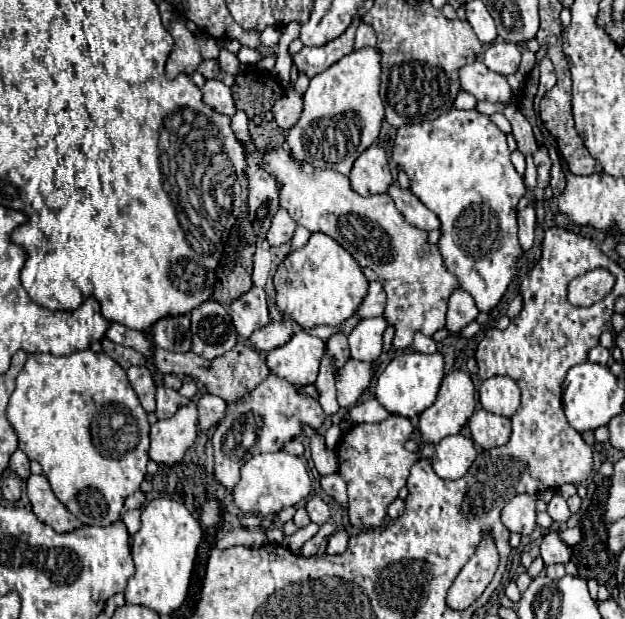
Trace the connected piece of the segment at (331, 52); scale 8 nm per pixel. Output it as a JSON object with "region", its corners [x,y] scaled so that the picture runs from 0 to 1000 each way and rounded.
{"region":[[[574,26],[568,36],[562,36],[562,42],[542,61],[536,61],[517,74],[485,74],[475,87],[469,87],[466,94],[469,94],[475,116],[501,126],[504,120],[523,113],[530,103],[536,103],[552,87],[558,87],[565,81],[568,48],[578,32],[581,32],[581,26]]]}

